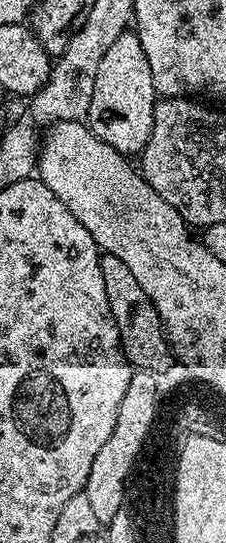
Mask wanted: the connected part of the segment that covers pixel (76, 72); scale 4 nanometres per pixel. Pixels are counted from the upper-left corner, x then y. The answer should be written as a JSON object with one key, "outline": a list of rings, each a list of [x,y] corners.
{"outline":[[[83,18],[82,25],[86,30],[79,26],[74,32],[77,38],[82,38],[82,50],[74,50],[74,46],[68,44],[68,48],[64,48],[64,52],[57,55],[56,61],[51,65],[44,88],[29,99],[30,114],[38,122],[77,122],[85,119],[92,104],[92,92],[96,88],[96,72],[100,68],[100,60],[104,60],[104,52],[108,52],[108,47],[116,40],[110,38],[106,46],[90,46],[90,42],[94,42],[94,34],[90,34],[90,30],[94,30],[94,22],[88,22]]]}

